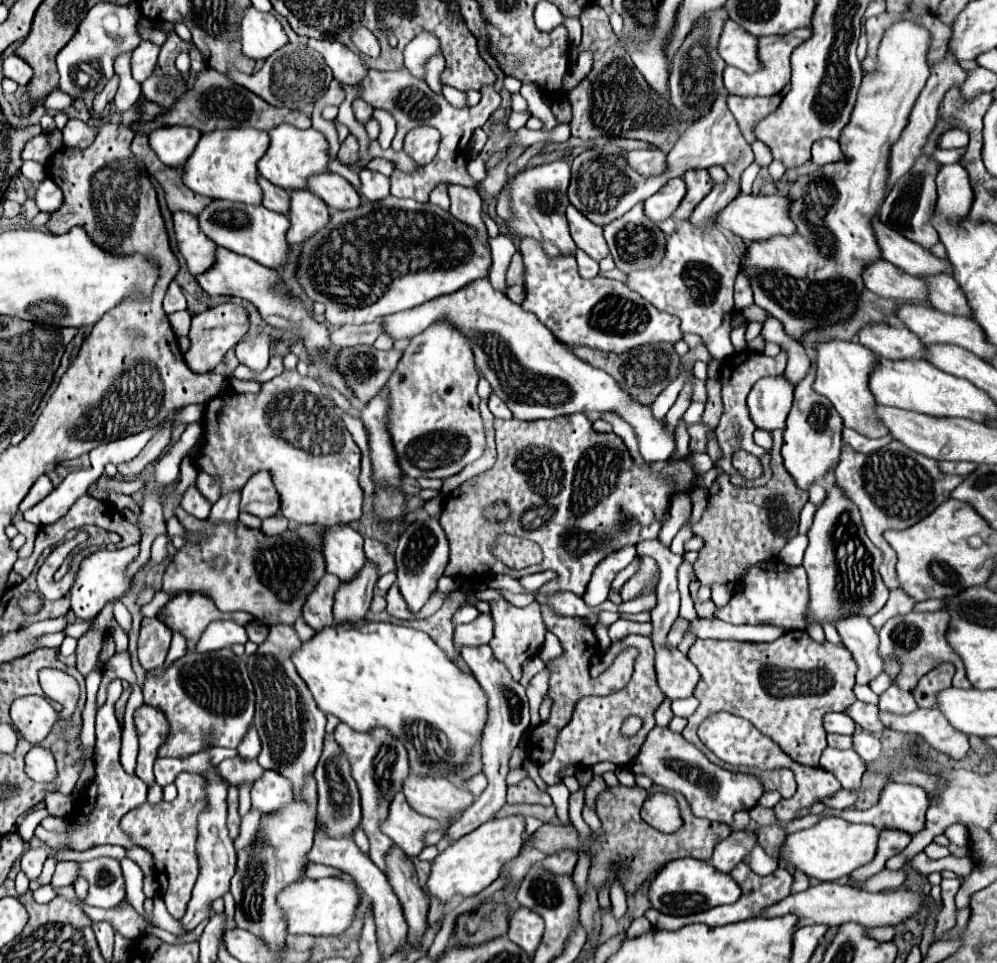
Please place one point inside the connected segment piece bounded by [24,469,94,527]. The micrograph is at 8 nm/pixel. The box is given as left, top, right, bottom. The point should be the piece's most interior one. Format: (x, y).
(74, 485)

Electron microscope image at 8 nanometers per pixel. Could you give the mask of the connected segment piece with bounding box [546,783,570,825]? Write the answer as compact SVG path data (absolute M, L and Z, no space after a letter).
M556 783L552 787L546 789L546 793L552 797L554 805L556 805L556 813L558 813L558 819L562 825L568 825L570 819L568 819L568 789L564 783Z

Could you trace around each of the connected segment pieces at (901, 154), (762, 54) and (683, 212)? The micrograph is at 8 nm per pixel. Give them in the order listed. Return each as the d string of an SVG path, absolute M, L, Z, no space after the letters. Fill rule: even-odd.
M946 55L946 59L942 63L936 65L936 69L930 73L922 93L918 95L914 107L912 107L912 113L910 113L910 119L908 119L908 125L904 127L900 139L892 145L892 151L890 151L890 161L888 161L888 181L886 181L886 191L890 191L890 187L896 185L896 181L900 177L904 177L912 165L916 163L916 159L922 155L922 147L924 143L928 141L928 135L932 133L932 129L936 127L938 123L938 105L944 97L944 93L952 87L952 85L960 85L962 81L966 79L966 73L962 71L962 67L956 63L956 59L952 55Z
M796 29L788 35L770 35L770 37L760 37L758 39L758 59L760 59L760 71L746 75L740 69L732 69L726 67L724 69L724 87L728 89L728 93L732 95L740 95L740 97L770 97L770 95L778 95L782 91L782 87L790 81L790 53L804 43L810 37L810 29Z
M700 169L700 171L688 171L684 173L684 181L688 185L688 193L684 195L682 203L680 203L680 209L674 211L674 219L682 221L682 219L688 219L690 213L694 211L694 207L700 203L700 199L710 191L712 187L712 179L708 175L706 169Z

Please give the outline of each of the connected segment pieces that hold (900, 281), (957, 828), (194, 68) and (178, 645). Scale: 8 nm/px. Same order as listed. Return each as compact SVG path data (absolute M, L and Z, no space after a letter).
M884 259L872 261L870 267L864 267L862 279L864 279L864 285L880 297L892 297L902 301L926 299L924 283L918 277L912 277L900 271L896 265Z
M950 825L944 835L950 839L950 843L958 845L958 847L966 847L968 843L968 829L964 825Z
M195 46L190 51L189 56L191 61L191 69L187 79L187 86L188 88L192 88L195 83L197 74L206 67L206 62Z
M174 631L174 639L172 639L172 645L170 645L170 651L168 651L168 657L166 657L164 665L162 665L162 667L158 667L158 669L154 669L154 671L150 671L150 673L160 675L168 665L172 665L172 663L174 663L174 659L184 657L184 655L186 655L186 641L184 641L184 637L182 637L180 633L176 633L176 631Z

